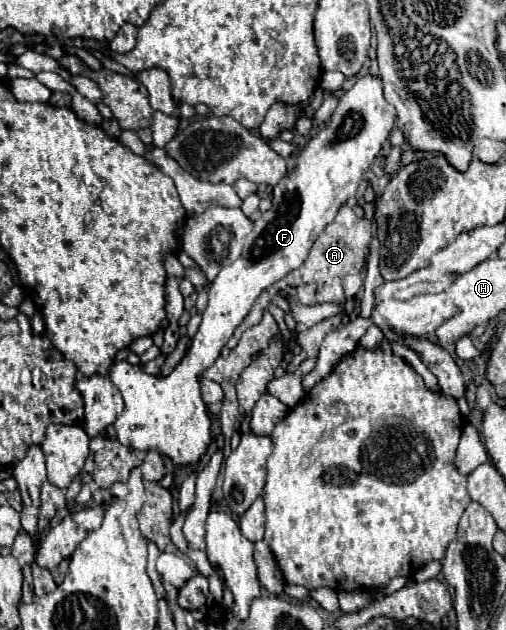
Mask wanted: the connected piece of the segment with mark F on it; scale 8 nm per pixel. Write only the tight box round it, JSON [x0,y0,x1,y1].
[110,74,396,466]

